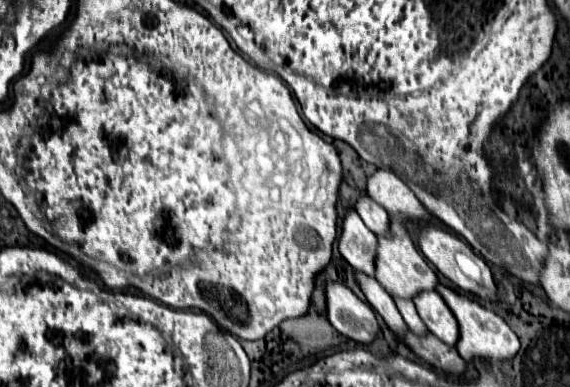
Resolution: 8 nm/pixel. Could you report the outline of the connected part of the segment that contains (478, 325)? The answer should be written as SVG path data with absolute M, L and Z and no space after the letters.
M437 285L437 293L443 297L443 301L453 311L453 315L455 315L455 319L459 323L457 351L465 361L471 361L473 357L485 357L485 359L491 359L491 361L503 361L503 359L511 359L519 351L519 347L521 347L519 337L507 325L507 321L503 317L499 317L495 311L485 309L473 297L461 297L455 289L445 287L445 285Z

